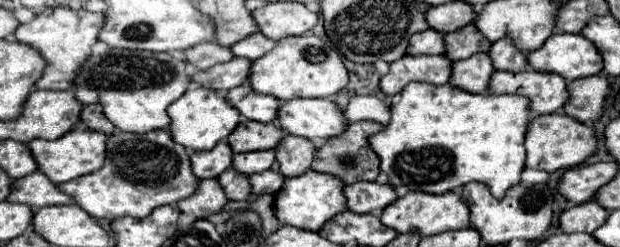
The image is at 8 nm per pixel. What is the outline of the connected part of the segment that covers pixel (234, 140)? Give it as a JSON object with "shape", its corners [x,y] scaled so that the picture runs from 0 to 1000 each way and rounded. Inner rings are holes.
{"shape":[[[390,486],[384,518],[377,518],[377,534],[368,551],[368,583],[374,615],[410,615],[410,607],[435,607],[448,591],[455,559],[458,559],[455,526],[442,502]]]}

